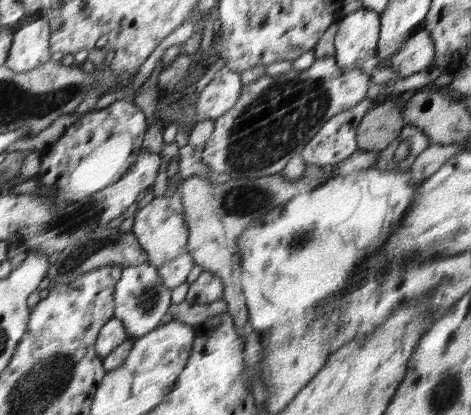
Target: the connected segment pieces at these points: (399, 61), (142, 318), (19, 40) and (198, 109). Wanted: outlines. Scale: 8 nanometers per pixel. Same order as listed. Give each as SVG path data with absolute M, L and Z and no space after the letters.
M422 25L411 37L393 54L392 67L397 77L410 77L421 70L428 69L435 62L435 41L430 31Z
M148 262L136 266L127 266L123 277L115 286L115 318L126 323L128 338L138 340L154 330L170 306L170 289L163 285L157 267Z
M46 17L17 26L5 65L14 72L27 73L46 64L50 60L50 34Z
M228 67L210 75L213 75L212 80L199 94L195 104L195 117L198 121L221 117L236 102L239 92L243 92L241 76Z

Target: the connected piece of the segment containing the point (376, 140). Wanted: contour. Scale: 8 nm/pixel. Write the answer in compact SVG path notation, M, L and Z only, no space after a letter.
M394 101L368 111L357 126L357 148L364 151L382 151L400 134L403 106Z

